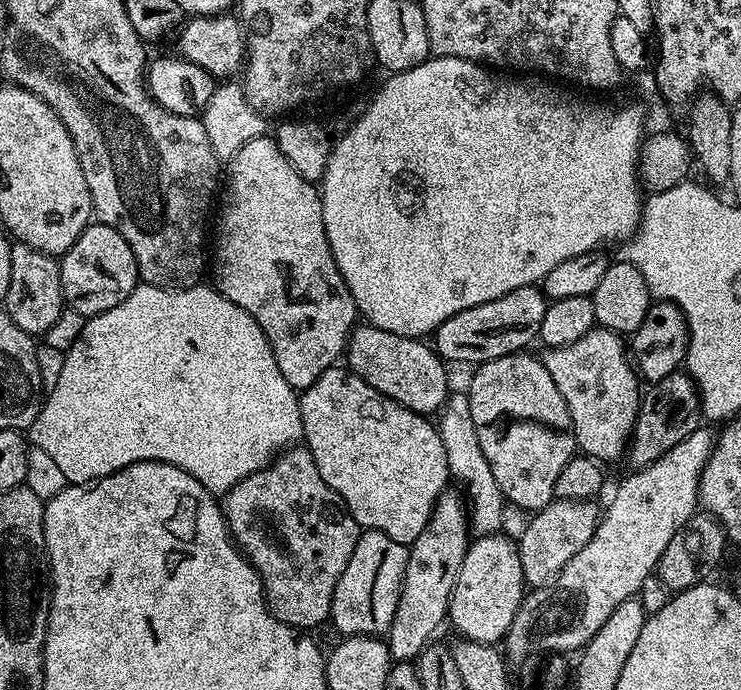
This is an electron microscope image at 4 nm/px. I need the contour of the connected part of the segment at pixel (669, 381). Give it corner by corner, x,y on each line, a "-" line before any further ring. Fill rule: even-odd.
687,371
671,372
666,378
655,381
649,388
652,389
649,392
647,389
641,395
638,418
626,453
629,464
627,467
632,470
650,466
658,458
662,458
666,450
678,446
682,438
690,438
690,434
694,434
694,430
702,424
700,392

